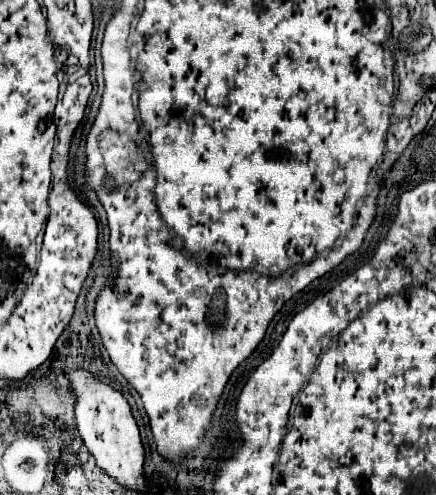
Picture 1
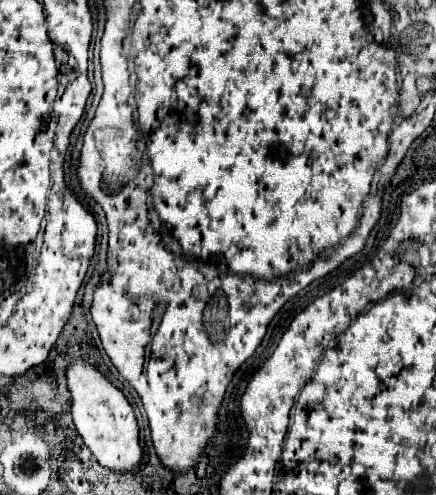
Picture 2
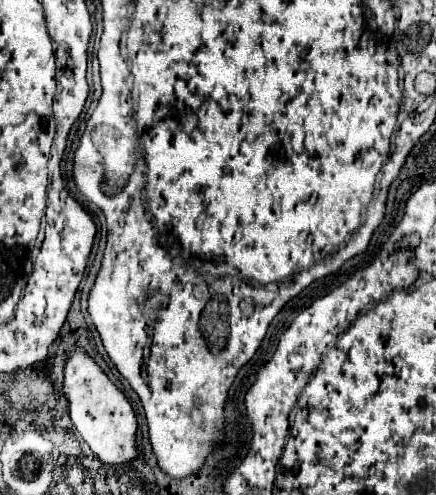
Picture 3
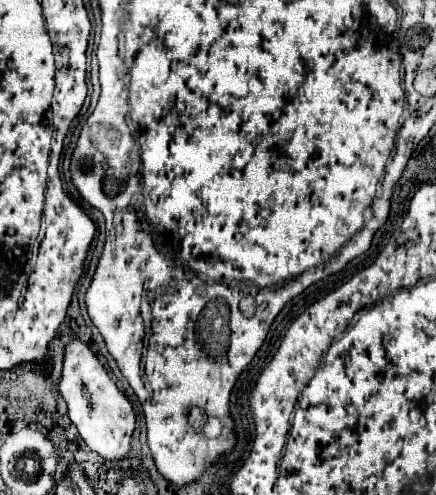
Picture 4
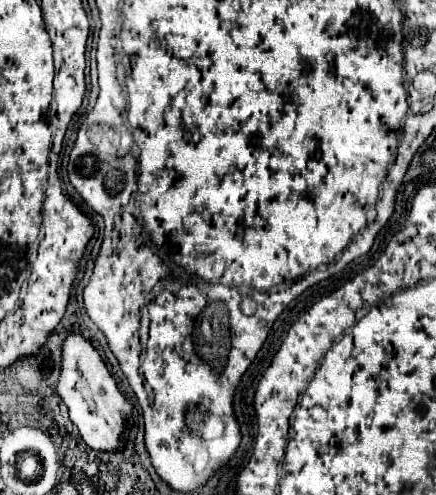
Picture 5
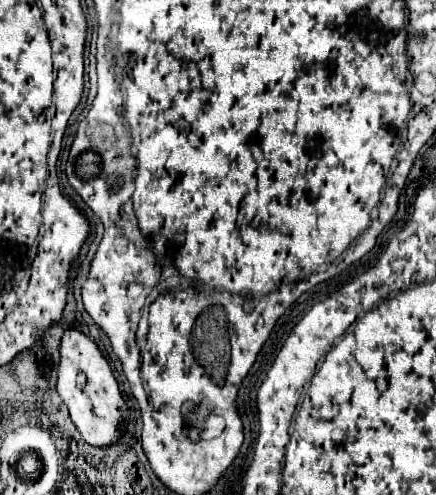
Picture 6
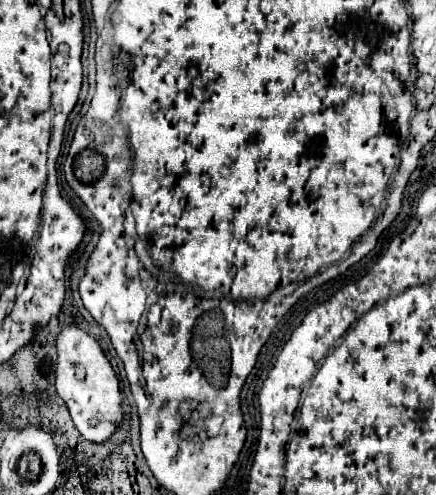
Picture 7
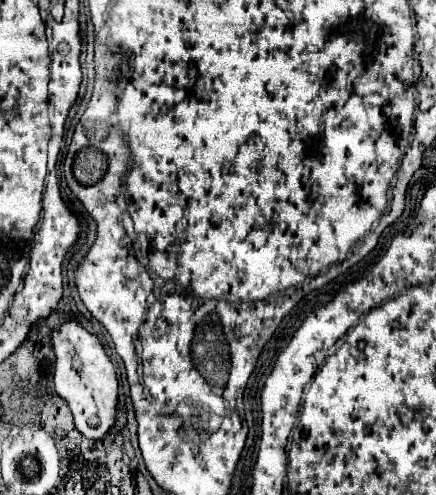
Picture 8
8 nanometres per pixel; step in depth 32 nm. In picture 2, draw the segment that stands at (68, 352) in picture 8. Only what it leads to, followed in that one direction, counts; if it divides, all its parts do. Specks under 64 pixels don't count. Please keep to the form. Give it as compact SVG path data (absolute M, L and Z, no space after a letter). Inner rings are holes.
M78 360L66 372L68 390L72 394L72 418L84 444L90 448L100 466L120 476L132 476L142 462L142 448L138 438L138 424L134 410L124 394L114 388L92 364Z

